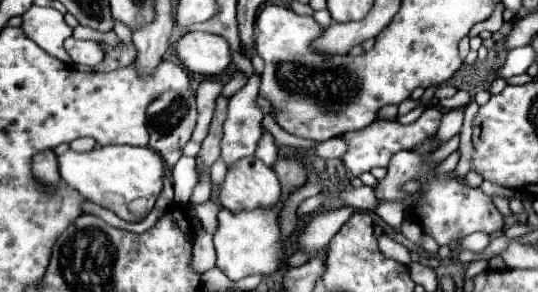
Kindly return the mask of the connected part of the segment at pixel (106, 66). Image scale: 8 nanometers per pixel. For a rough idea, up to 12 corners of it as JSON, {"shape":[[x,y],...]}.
{"shape":[[101,43],[105,61],[95,71],[115,71],[133,63],[137,49],[119,43]]}

